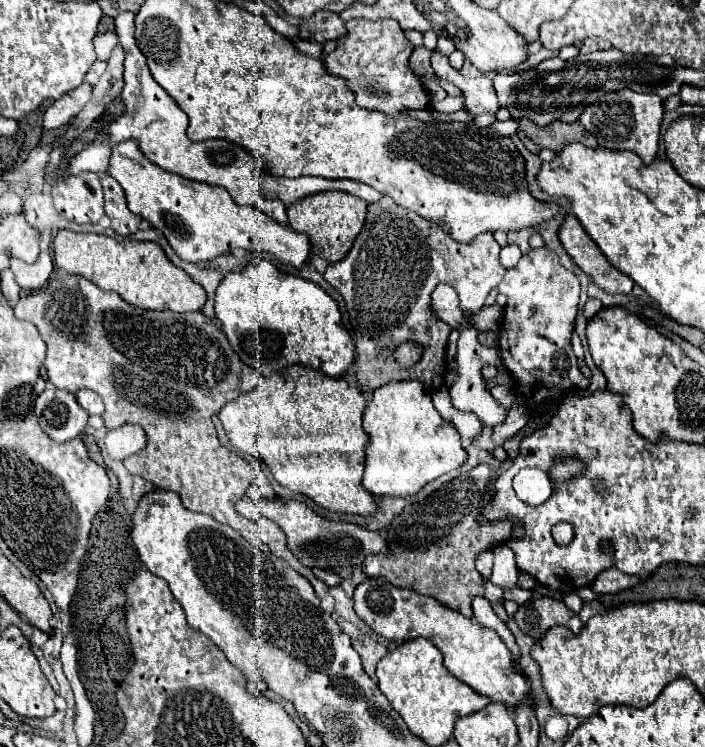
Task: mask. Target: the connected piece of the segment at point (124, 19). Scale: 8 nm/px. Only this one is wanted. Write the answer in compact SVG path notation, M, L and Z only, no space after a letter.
M118 13L114 19L116 25L116 35L120 39L120 45L124 47L126 53L126 61L124 61L124 89L122 89L122 99L126 103L126 113L116 119L114 123L108 125L108 131L112 135L110 143L100 143L100 145L90 145L84 151L80 151L76 157L70 159L68 163L68 175L62 177L78 175L82 171L92 171L92 173L106 173L108 169L108 157L110 157L110 147L124 141L124 139L136 139L140 143L142 153L156 163L158 167L176 173L180 177L192 179L192 181L200 181L200 183L210 183L210 185L220 185L224 189L228 189L228 193L232 195L232 199L238 205L252 205L256 197L262 199L280 199L286 205L304 199L308 195L320 193L320 191L348 191L350 195L356 195L360 199L364 199L366 203L376 203L382 199L382 195L374 189L368 187L360 181L330 181L330 179L322 179L322 177L296 177L296 179L288 179L288 177L276 177L270 175L260 163L258 159L246 149L240 147L238 143L232 143L228 139L210 139L204 143L194 143L186 137L186 125L188 119L186 115L180 111L180 107L174 103L172 97L168 97L162 87L152 79L146 59L142 55L142 51L136 47L134 41L134 13Z

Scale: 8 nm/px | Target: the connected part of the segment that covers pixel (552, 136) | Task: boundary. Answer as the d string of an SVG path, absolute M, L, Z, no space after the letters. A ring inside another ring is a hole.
M520 119L520 129L540 147L560 151L566 143L582 143L588 147L598 147L596 139L584 131L580 121L576 123L552 123L548 127L536 127L530 119Z

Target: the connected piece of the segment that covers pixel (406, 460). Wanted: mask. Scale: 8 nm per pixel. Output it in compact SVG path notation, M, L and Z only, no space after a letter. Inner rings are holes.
M404 379L378 387L366 403L362 425L370 435L362 485L376 497L414 495L426 483L460 467L466 459L456 427L434 409L432 397L420 381Z

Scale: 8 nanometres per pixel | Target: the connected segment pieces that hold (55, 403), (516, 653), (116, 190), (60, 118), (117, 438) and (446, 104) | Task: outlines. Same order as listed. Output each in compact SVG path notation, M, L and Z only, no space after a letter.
M46 383L46 389L38 395L34 415L44 433L58 443L80 435L88 425L88 413L76 403L76 395L52 383Z
M474 597L474 601L472 601L472 611L474 611L476 621L478 621L482 627L490 627L490 629L494 629L494 631L500 635L500 639L504 641L504 645L506 645L506 647L510 649L510 653L512 653L512 661L514 661L514 665L516 665L516 671L522 673L522 669L520 669L520 665L518 665L518 661L520 661L520 649L518 649L518 645L516 645L516 641L514 641L514 635L512 635L510 629L496 617L496 613L494 613L492 607L490 607L490 601L484 599L484 597Z
M106 175L102 177L102 187L104 187L104 199L106 199L106 215L110 219L110 227L118 233L118 235L132 235L138 231L140 227L140 217L134 215L128 205L126 205L126 197L124 197L124 191L120 187L120 183Z
M82 83L74 93L54 101L44 113L44 129L58 129L66 125L74 115L82 111L82 107L92 99L92 85Z
M122 425L116 429L110 429L106 435L106 447L108 455L114 461L124 461L128 455L142 451L146 445L146 433L140 425Z
M444 99L444 101L438 101L432 105L436 111L442 111L442 113L454 113L458 109L464 109L464 99Z

